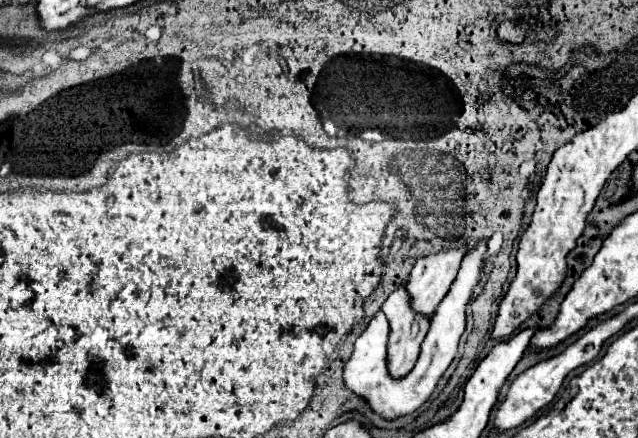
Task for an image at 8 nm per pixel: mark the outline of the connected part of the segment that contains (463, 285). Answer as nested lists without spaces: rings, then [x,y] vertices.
[[[480,241],[478,247],[462,259],[462,267],[458,271],[456,281],[452,283],[448,295],[444,297],[444,303],[440,303],[440,309],[436,309],[436,315],[434,315],[434,319],[430,323],[430,331],[428,331],[428,335],[426,335],[426,339],[422,343],[420,357],[418,357],[418,361],[414,365],[414,369],[404,379],[392,379],[388,375],[388,369],[386,369],[386,363],[384,363],[386,341],[388,341],[390,327],[388,327],[388,319],[386,319],[386,315],[382,311],[372,317],[372,321],[366,327],[366,331],[356,339],[354,353],[348,359],[348,363],[344,365],[342,379],[344,379],[344,385],[354,395],[364,399],[366,405],[376,415],[380,415],[382,419],[394,421],[394,419],[400,419],[404,415],[410,415],[410,413],[414,413],[420,405],[424,405],[430,399],[432,391],[436,389],[436,383],[440,381],[440,377],[444,375],[444,371],[448,369],[452,359],[456,357],[458,341],[460,341],[460,335],[464,333],[464,327],[466,327],[466,305],[468,305],[470,297],[472,297],[472,287],[476,285],[476,281],[478,281],[478,277],[482,273],[484,255],[486,255],[486,243]]]

